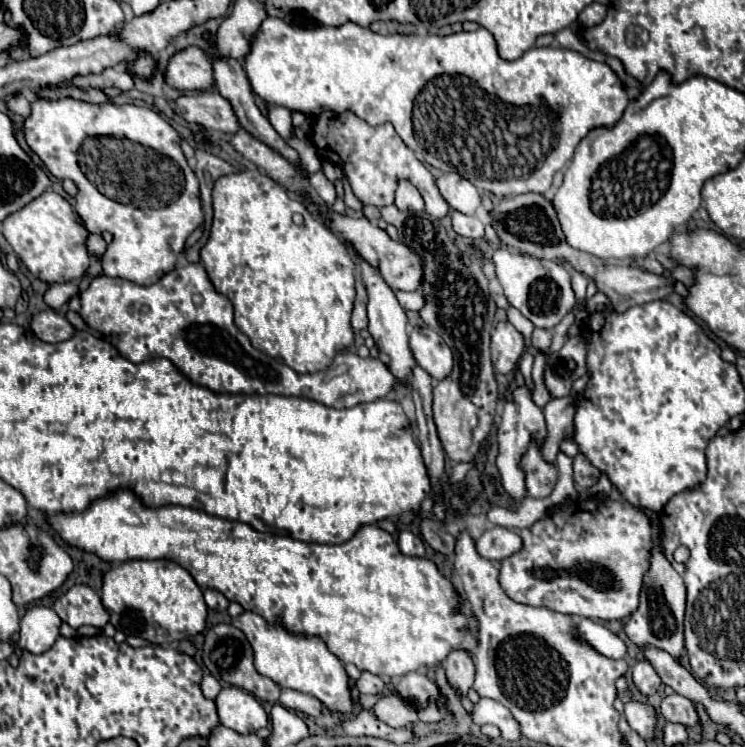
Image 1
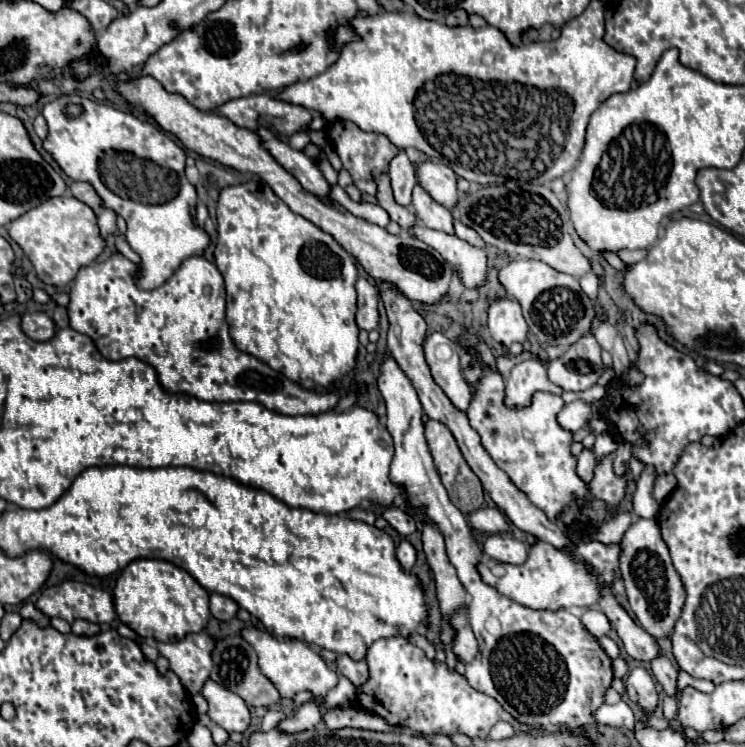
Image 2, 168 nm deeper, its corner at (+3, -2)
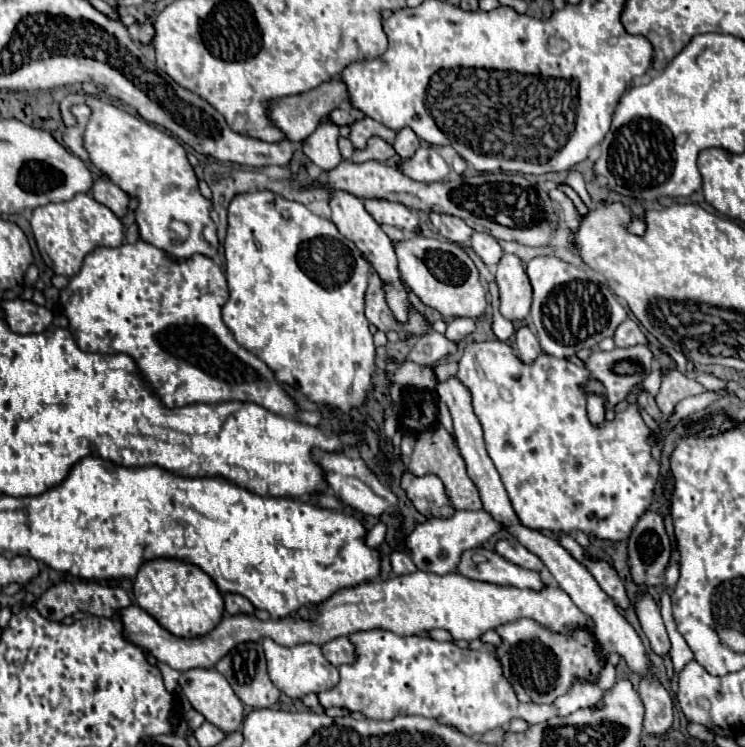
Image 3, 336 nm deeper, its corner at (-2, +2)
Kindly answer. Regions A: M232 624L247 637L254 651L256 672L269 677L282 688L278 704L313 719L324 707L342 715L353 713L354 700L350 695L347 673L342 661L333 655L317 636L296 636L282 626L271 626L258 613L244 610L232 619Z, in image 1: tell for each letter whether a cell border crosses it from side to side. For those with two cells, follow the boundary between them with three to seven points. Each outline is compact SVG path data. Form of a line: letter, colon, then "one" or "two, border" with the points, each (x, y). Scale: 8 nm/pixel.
A: two, border (282, 689), (292, 688), (310, 694), (324, 706)

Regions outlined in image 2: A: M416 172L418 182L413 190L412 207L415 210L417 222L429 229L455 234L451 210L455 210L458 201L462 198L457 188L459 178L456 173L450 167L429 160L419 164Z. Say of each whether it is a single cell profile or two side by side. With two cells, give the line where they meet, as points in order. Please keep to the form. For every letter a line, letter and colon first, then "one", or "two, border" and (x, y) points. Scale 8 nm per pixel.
A: two, border (418, 180), (419, 184), (437, 202), (450, 210)

